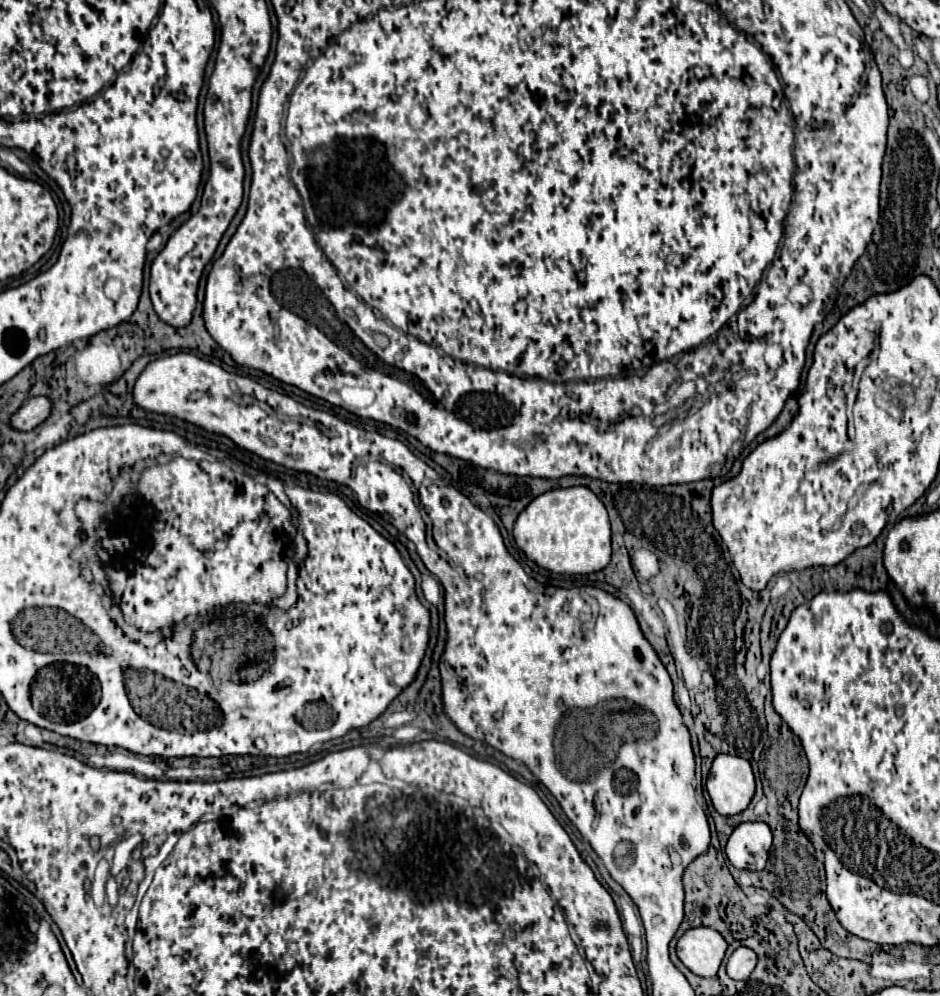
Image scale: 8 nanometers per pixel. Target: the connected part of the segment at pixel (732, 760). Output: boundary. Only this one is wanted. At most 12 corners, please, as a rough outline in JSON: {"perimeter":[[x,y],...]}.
{"perimeter":[[718,754],[706,790],[718,814],[740,814],[756,790],[750,762]]}

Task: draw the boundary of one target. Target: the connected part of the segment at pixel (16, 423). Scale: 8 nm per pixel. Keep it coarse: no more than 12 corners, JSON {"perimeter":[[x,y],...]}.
{"perimeter":[[46,396],[30,398],[10,418],[20,432],[34,430],[50,416]]}

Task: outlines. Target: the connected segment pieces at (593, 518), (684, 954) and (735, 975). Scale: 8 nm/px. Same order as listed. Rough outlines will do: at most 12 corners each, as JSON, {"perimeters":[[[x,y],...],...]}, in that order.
{"perimeters":[[[586,486],[534,498],[514,542],[556,574],[612,556],[608,512]],[[690,928],[676,954],[696,976],[716,976],[726,940],[712,928]],[[740,946],[728,958],[726,974],[748,980],[756,968],[756,954]]]}

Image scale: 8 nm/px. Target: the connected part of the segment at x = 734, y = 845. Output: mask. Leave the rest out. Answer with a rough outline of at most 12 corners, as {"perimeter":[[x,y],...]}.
{"perimeter":[[744,822],[728,838],[726,856],[738,870],[764,870],[772,832]]}

